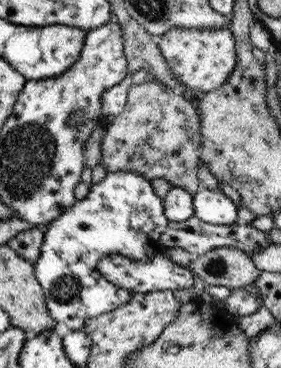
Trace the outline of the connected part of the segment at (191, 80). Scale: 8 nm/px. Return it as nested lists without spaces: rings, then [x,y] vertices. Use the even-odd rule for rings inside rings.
[[[173,28],[165,32],[156,45],[165,63],[169,65],[173,77],[184,84],[187,90],[194,88],[204,93],[215,90],[217,86],[225,84],[237,62],[235,43],[228,29],[215,31]]]

